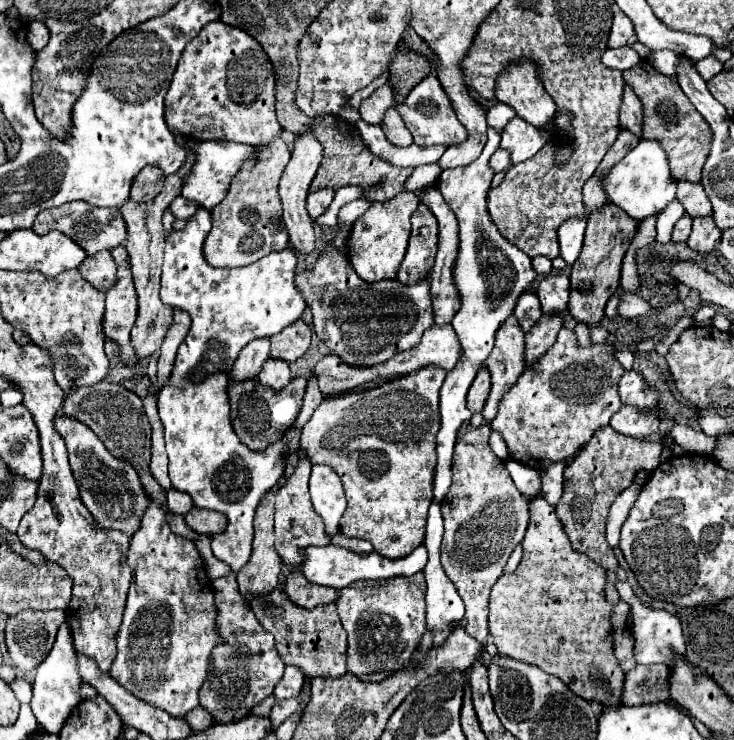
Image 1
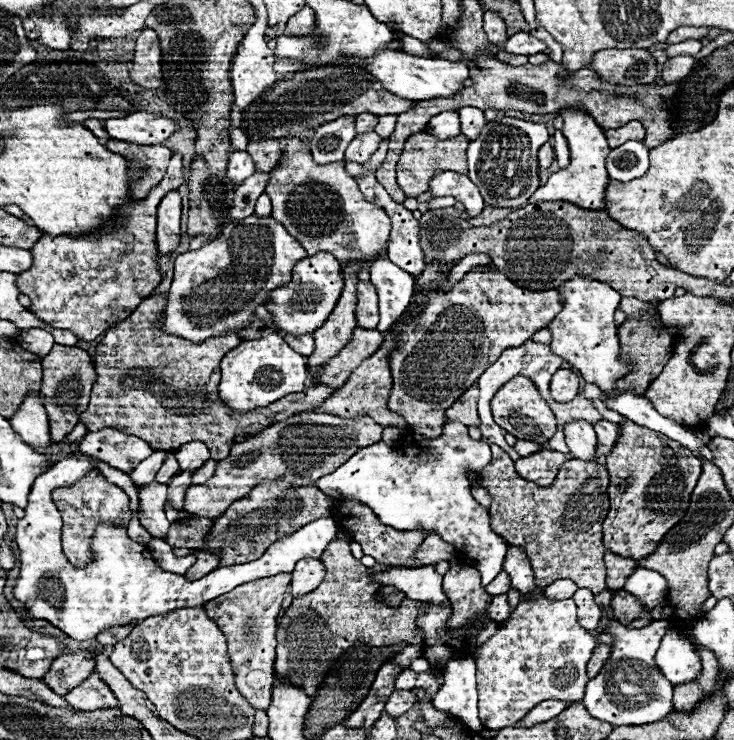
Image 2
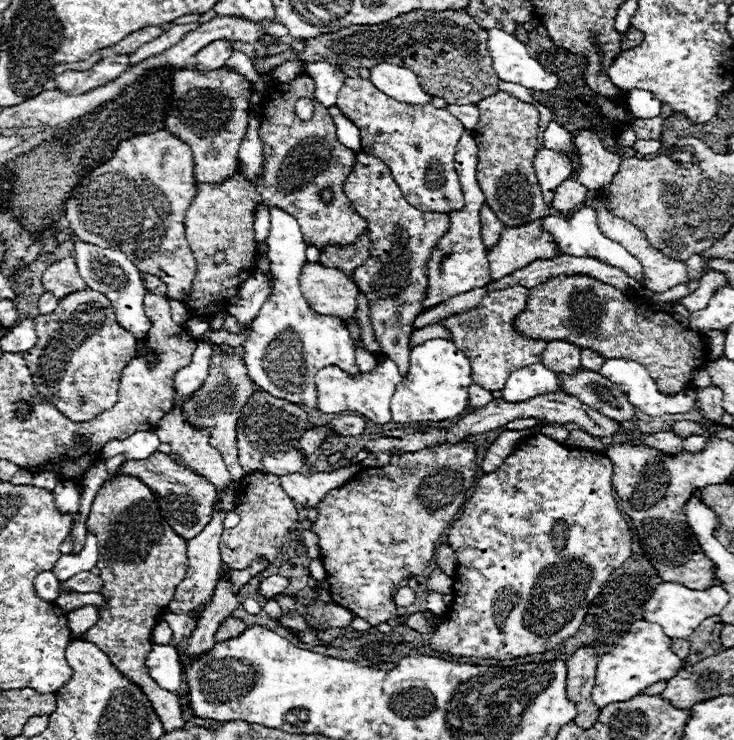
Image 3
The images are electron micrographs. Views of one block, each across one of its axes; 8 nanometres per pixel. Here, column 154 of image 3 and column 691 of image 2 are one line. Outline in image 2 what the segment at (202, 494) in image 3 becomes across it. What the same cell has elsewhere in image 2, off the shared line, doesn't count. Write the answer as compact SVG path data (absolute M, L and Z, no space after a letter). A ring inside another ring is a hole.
M628 420L620 422L618 426L620 426L620 434L616 446L606 456L606 468L610 472L610 486L608 486L610 512L608 512L608 520L604 520L602 524L602 542L606 550L612 554L640 560L646 558L648 554L654 554L664 534L668 534L668 530L686 516L686 510L690 506L690 494L702 474L702 460L694 456L690 450L684 450L684 446L680 446L678 442L664 438L664 434L656 434L654 430L636 426Z

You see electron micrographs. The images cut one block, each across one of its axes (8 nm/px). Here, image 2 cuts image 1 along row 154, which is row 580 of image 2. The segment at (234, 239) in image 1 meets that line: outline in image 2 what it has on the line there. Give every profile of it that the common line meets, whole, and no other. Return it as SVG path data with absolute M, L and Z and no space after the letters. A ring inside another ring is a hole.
M280 573L256 582L236 586L236 590L222 594L208 602L206 614L218 624L228 642L228 656L234 668L234 682L240 694L258 710L266 710L272 696L274 680L274 650L276 650L276 618L284 594L291 582L291 573Z

